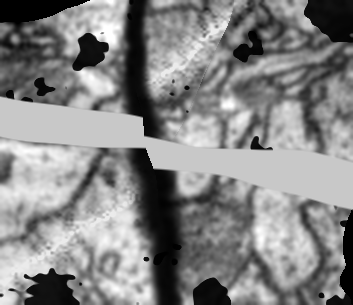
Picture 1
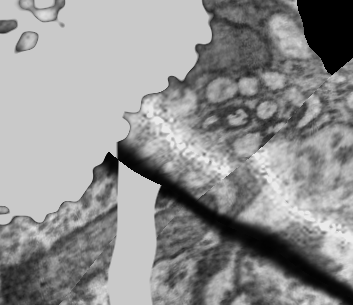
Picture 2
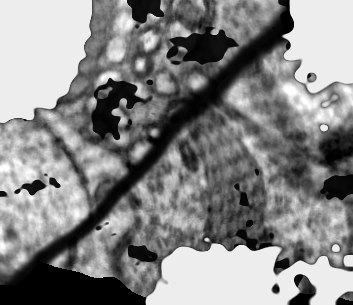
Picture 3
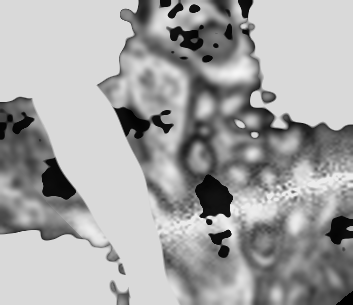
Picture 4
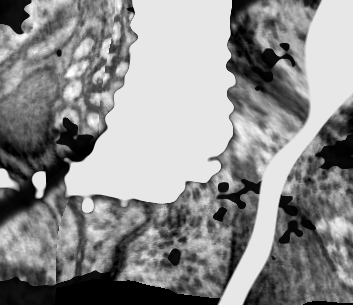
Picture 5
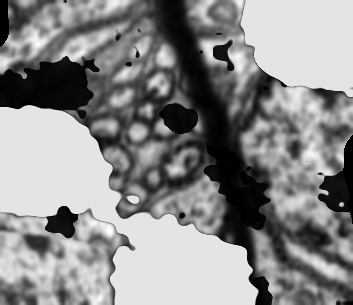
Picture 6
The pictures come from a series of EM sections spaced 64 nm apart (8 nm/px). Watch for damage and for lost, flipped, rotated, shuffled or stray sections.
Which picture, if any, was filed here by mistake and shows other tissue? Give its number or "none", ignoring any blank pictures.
1

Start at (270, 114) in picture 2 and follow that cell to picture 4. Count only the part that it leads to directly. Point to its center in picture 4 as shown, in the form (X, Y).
(295, 222)

